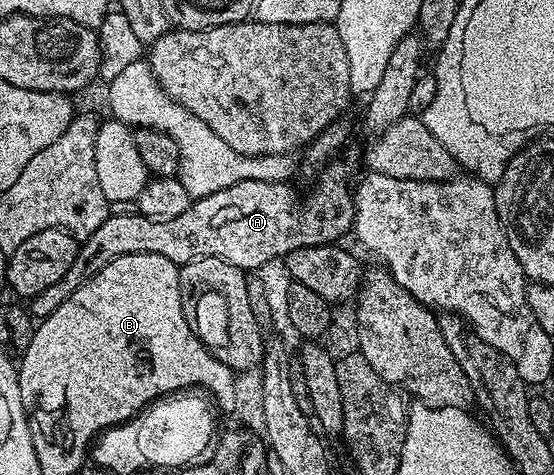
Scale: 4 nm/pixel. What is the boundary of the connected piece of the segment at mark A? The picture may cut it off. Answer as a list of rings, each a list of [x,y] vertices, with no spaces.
[[[340,160],[330,162],[312,186],[305,206],[297,199],[289,182],[243,180],[231,184],[231,188],[211,192],[211,196],[192,199],[187,212],[172,220],[151,220],[136,212],[110,213],[103,224],[78,245],[71,268],[67,268],[55,284],[28,299],[27,309],[37,320],[51,316],[75,288],[107,268],[111,260],[119,260],[119,256],[154,254],[167,256],[167,260],[178,264],[194,262],[196,258],[221,258],[238,270],[248,272],[304,246],[336,243],[353,229],[353,190],[344,164]]]

